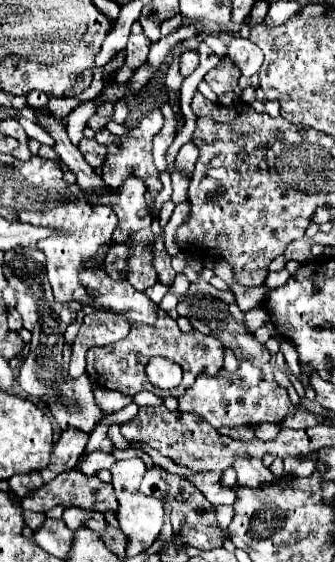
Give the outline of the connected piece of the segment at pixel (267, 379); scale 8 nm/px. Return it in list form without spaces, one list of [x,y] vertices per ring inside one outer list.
[[[241,362],[239,370],[230,374],[221,368],[215,376],[201,376],[197,382],[185,390],[179,400],[181,412],[193,412],[205,418],[213,428],[237,428],[243,424],[255,426],[263,422],[283,424],[283,420],[297,412],[297,406],[291,404],[289,394],[273,378],[273,368],[265,364],[263,368],[253,366],[251,362]]]

